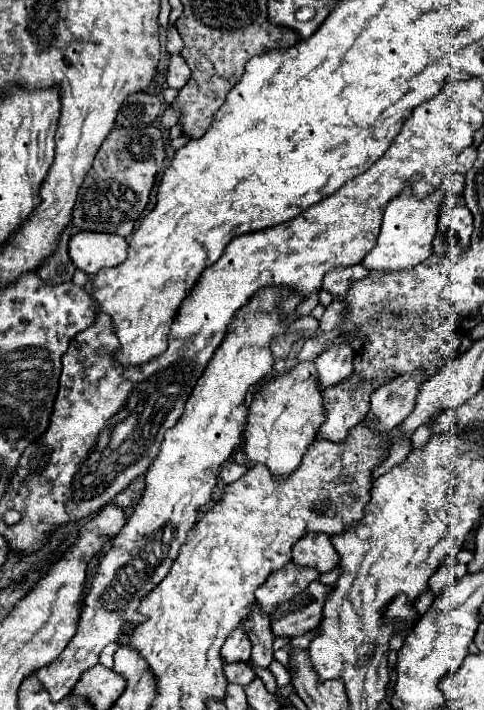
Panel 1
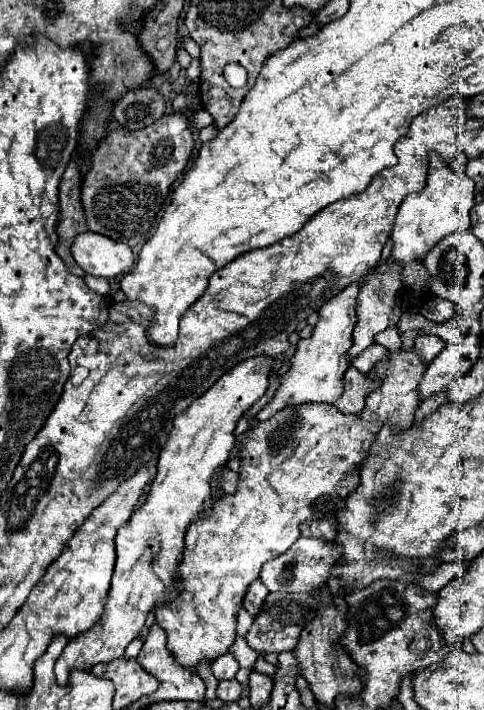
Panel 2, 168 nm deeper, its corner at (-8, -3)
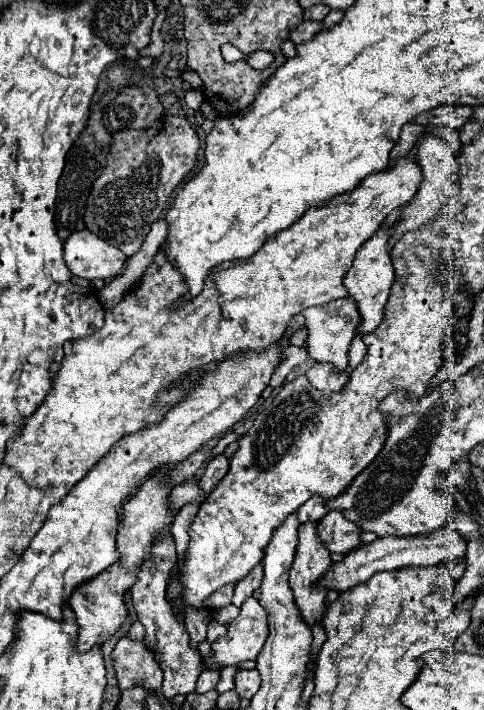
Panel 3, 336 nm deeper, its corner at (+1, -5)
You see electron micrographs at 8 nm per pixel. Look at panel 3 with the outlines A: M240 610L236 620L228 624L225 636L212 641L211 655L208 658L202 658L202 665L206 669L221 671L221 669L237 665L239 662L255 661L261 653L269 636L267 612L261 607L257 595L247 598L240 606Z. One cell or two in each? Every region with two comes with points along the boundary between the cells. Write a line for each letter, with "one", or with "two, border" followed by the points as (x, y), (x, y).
A: one

